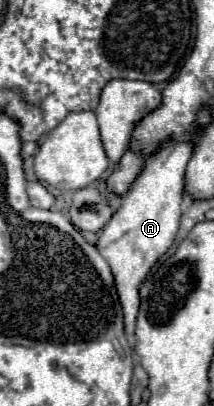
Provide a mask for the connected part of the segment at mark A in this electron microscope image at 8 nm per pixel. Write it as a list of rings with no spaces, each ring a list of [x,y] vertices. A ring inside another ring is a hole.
[[[165,142],[155,156],[147,158],[139,178],[123,196],[121,208],[113,214],[113,218],[103,228],[97,240],[97,250],[111,266],[115,278],[115,288],[123,308],[123,322],[127,336],[135,332],[135,320],[141,304],[139,286],[143,284],[151,266],[171,248],[175,240],[185,186],[183,174],[187,160],[191,158],[191,152],[193,152],[191,142]]]

